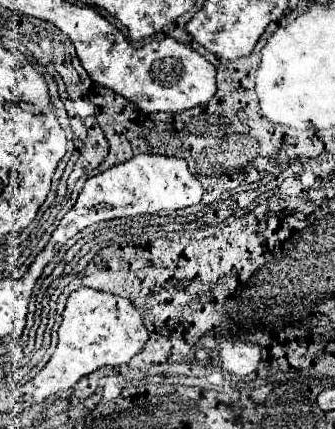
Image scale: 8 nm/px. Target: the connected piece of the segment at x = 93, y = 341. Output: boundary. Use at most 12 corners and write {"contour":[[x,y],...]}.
{"contour":[[78,288],[58,346],[20,384],[44,402],[82,376],[130,362],[148,330],[128,298]]}

